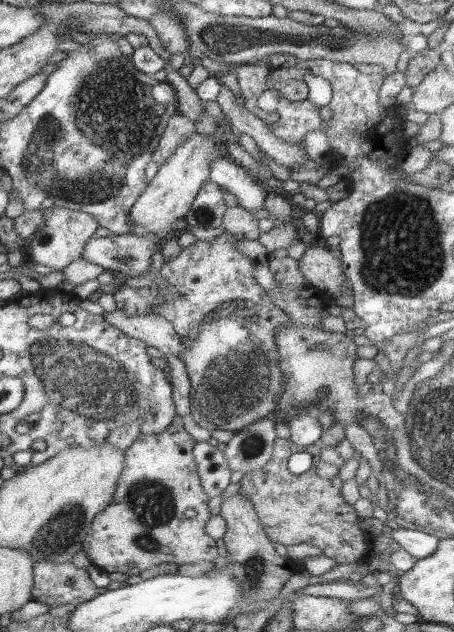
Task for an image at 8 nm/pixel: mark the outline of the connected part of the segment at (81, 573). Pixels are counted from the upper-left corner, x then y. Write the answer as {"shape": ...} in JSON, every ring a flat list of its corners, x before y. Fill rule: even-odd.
{"shape":[[42,560,34,565,32,599,59,609,66,603,75,606,94,599,98,593,96,585,90,579,86,569,78,569,71,562,54,564]]}

